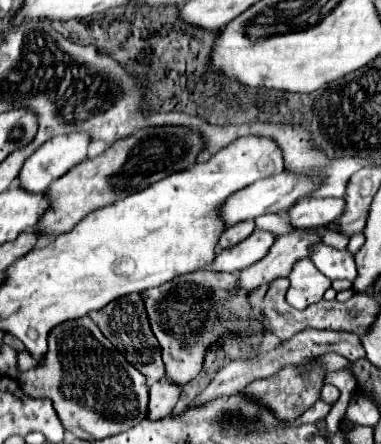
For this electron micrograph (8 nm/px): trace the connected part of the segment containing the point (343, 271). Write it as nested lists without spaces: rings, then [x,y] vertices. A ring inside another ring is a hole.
[[[318,244],[316,250],[312,252],[312,262],[330,280],[346,278],[346,280],[354,282],[358,276],[354,254],[350,254],[348,250],[336,250],[332,246]]]

